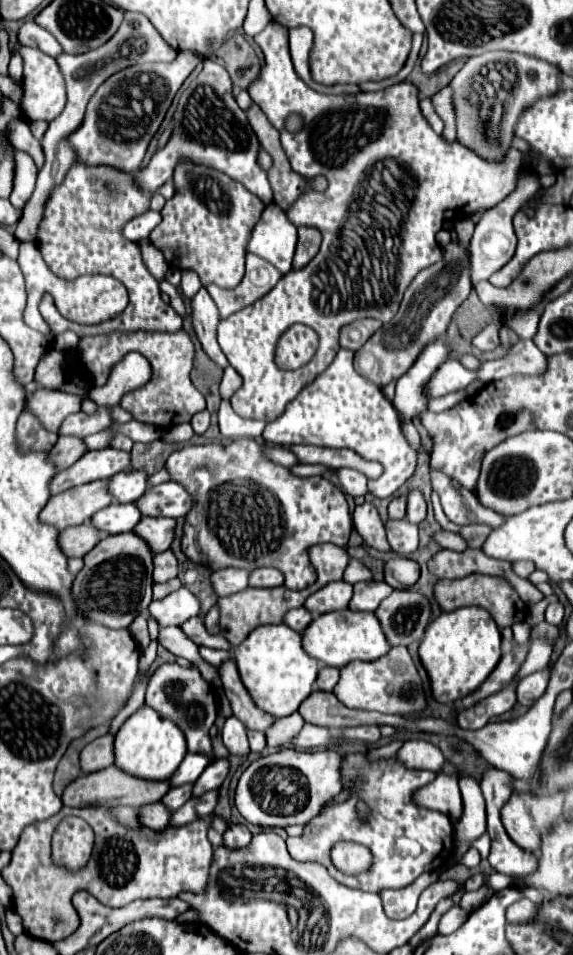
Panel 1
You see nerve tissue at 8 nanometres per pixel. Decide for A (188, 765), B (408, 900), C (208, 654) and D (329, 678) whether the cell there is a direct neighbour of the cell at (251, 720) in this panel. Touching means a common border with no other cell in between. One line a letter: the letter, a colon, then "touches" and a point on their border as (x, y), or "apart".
A: apart
B: apart
C: touches (224, 663)
D: apart

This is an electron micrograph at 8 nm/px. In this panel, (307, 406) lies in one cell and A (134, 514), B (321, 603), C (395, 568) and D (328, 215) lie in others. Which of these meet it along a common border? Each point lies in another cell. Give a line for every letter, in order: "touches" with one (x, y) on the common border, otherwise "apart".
A: apart
B: apart
C: apart
D: touches (305, 386)

